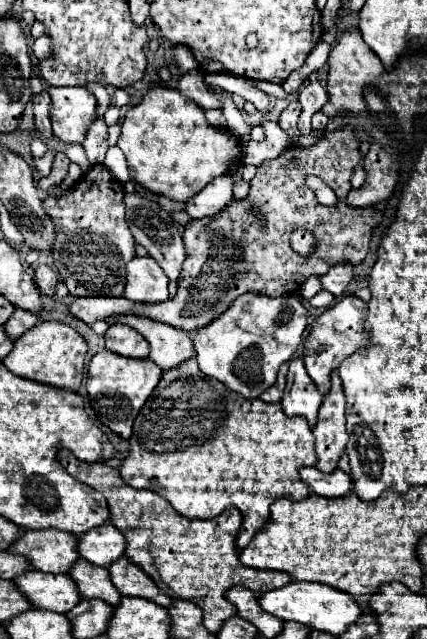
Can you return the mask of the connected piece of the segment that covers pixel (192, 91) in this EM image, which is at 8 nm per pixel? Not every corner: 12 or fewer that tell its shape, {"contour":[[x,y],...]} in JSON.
{"contour":[[189,71],[177,89],[203,109],[219,109],[221,103],[207,91],[203,75]]}

